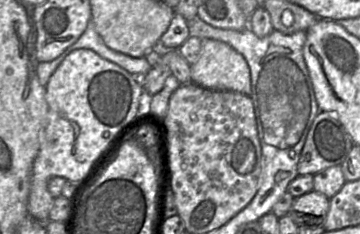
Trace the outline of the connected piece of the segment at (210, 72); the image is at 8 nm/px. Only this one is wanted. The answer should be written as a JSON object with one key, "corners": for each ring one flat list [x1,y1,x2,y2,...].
{"corners":[[201,40,199,57,190,66,191,81,207,89,231,90,250,96,250,68,243,55,225,42]]}

